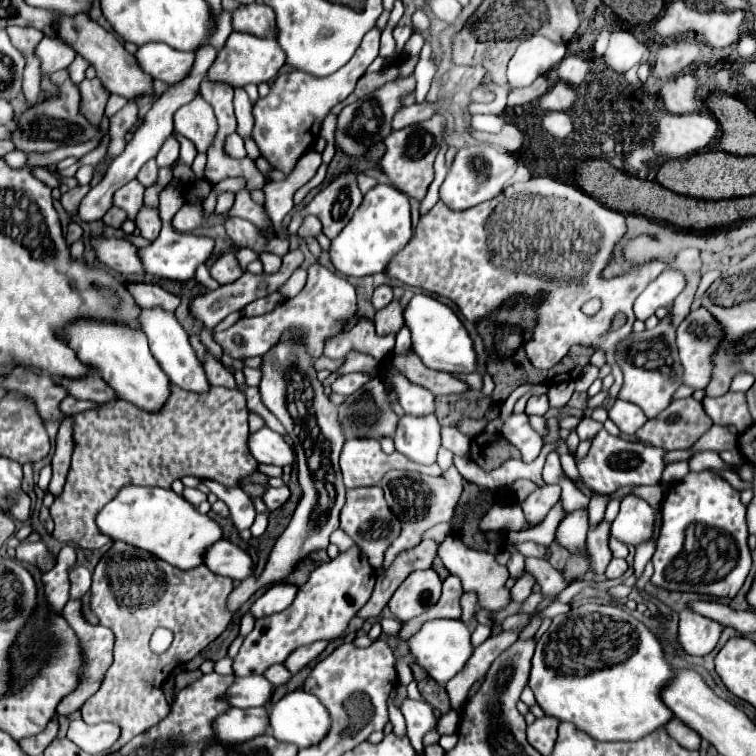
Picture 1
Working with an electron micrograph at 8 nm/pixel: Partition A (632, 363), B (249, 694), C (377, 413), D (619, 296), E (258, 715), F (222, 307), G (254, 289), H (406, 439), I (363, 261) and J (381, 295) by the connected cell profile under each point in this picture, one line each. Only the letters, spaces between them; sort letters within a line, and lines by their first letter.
A
B
C
D
E
F G
H
I
J

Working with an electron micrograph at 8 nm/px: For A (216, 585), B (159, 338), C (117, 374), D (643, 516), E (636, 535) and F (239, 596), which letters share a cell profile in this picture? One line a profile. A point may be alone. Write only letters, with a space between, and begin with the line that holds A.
A
B
C
D E
F

